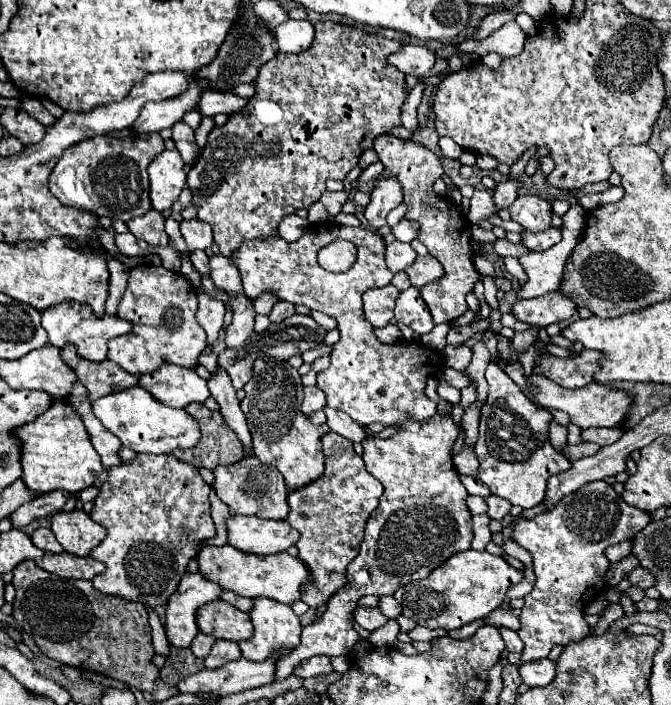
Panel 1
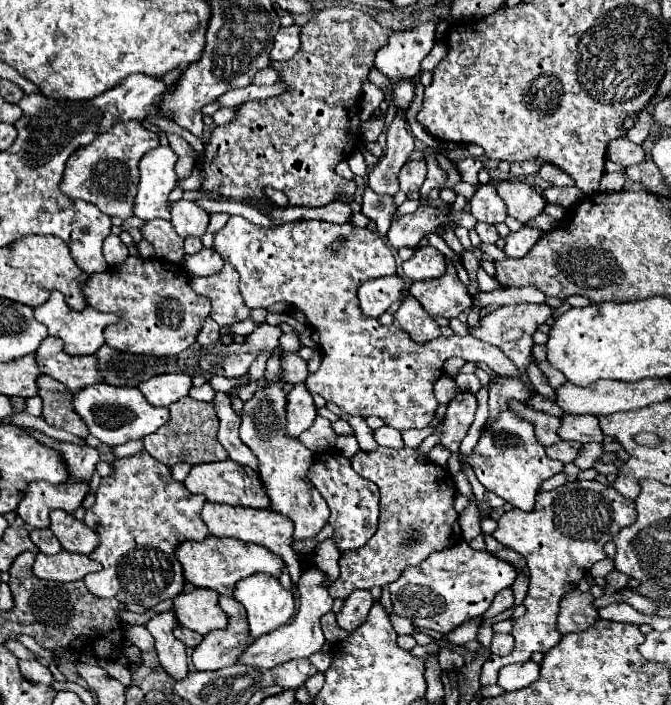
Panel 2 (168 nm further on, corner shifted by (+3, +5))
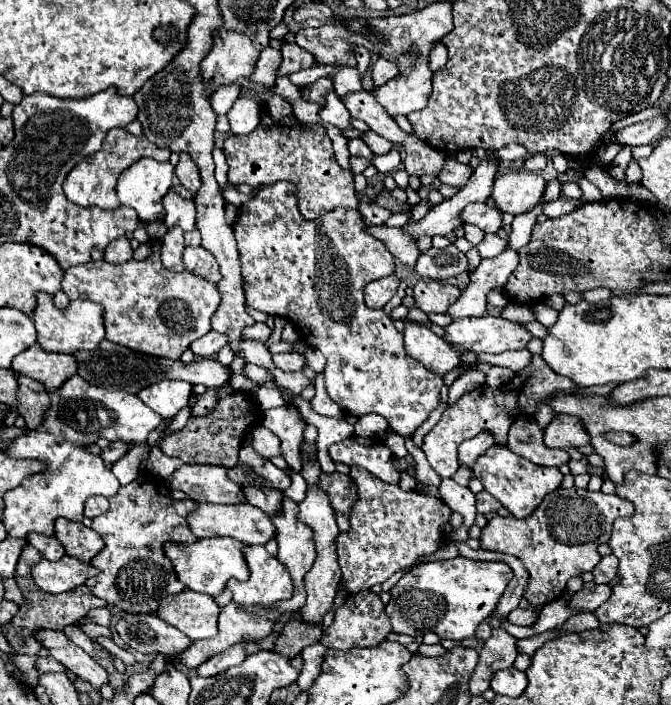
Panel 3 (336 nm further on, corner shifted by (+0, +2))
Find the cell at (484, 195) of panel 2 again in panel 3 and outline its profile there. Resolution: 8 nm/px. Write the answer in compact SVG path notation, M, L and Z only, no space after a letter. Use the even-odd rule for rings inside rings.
M482 202L467 205L461 213L463 223L481 227L485 233L495 233L501 227L501 213Z

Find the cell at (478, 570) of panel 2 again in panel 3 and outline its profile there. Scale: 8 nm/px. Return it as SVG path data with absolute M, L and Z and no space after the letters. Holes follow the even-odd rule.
M465 557L421 563L405 573L397 585L391 589L391 601L385 605L385 613L391 619L393 633L405 633L411 637L423 637L425 633L435 633L441 639L467 639L473 637L477 625L493 611L507 583L511 581L513 571L503 561L473 561Z

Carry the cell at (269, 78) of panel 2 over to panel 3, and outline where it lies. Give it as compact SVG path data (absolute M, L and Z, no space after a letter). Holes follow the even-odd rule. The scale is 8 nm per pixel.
M285 43L281 47L281 55L283 55L283 61L281 61L281 67L279 67L279 75L289 75L289 73L295 73L299 69L307 69L307 67L315 67L315 59L309 51L301 49L297 43Z

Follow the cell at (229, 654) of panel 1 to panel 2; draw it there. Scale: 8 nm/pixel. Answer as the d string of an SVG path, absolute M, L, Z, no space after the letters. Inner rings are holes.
M220 596L220 606L230 614L230 624L222 632L208 632L192 654L196 670L220 670L236 664L236 658L252 642L248 634L246 610L232 596Z

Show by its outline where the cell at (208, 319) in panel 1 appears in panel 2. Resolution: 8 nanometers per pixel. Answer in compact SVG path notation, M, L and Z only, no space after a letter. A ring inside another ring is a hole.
M208 316L206 320L204 320L204 326L202 326L202 330L198 332L198 342L202 344L202 346L208 346L208 344L214 344L216 340L218 340L218 330L220 330L220 326Z

